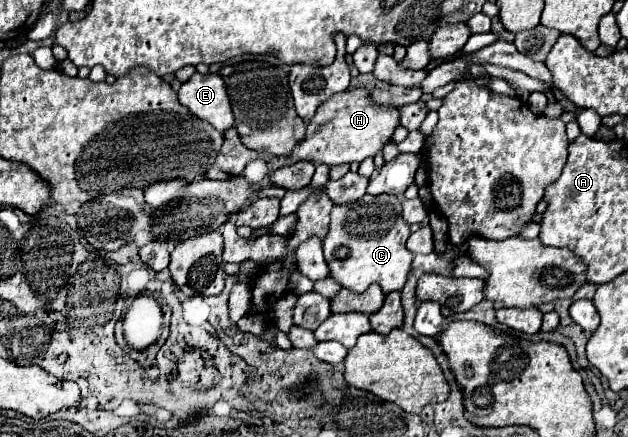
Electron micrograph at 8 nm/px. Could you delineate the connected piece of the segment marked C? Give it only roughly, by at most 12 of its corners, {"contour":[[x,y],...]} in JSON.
{"contour":[[396,196],[332,210],[332,278],[400,292],[412,270]]}

